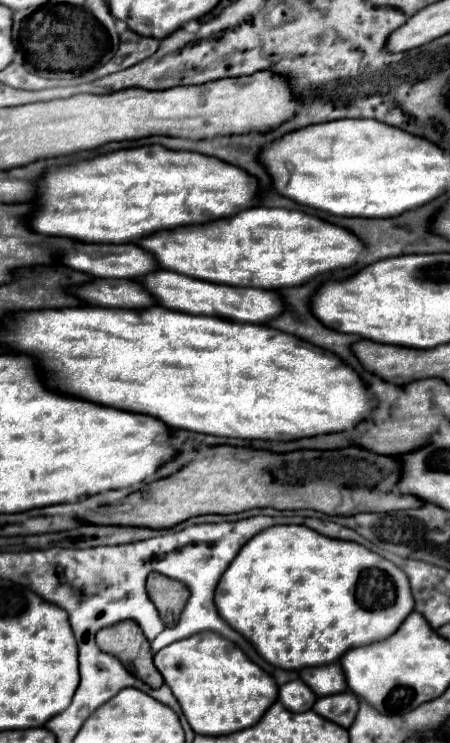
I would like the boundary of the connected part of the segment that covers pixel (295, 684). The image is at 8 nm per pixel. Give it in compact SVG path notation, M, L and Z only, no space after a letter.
M292 680L280 686L280 702L290 712L306 712L316 702L316 694L302 680Z

